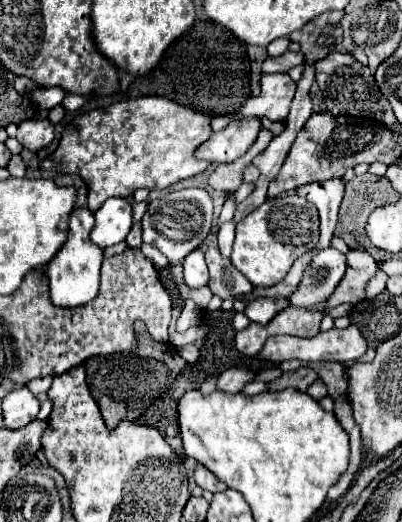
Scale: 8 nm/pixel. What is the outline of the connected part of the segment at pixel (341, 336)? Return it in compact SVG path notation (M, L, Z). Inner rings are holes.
M348 326L344 330L332 328L328 332L320 332L314 338L296 338L296 336L270 336L260 352L260 356L264 360L270 362L284 362L284 360L302 360L302 362L322 362L322 360L332 360L332 362L340 362L344 366L356 362L364 352L366 352L366 340L360 334L360 330L356 326Z

